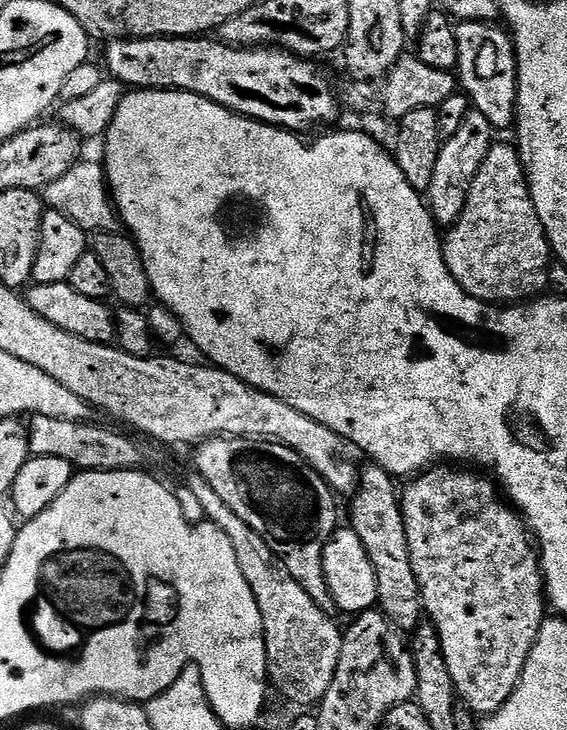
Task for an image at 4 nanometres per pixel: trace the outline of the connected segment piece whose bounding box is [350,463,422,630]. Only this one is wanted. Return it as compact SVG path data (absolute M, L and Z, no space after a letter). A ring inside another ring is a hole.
M369 463L367 467L359 469L356 487L350 496L352 499L350 527L354 530L354 534L358 534L358 538L362 538L362 546L374 566L379 611L383 612L395 627L411 630L421 621L422 601L420 587L414 578L410 562L404 515L400 513L398 484L384 468L379 468L374 463Z

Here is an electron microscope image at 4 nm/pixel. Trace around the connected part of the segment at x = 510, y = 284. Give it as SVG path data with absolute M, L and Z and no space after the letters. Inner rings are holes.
M493 143L470 186L464 209L447 232L442 243L448 272L474 298L487 300L497 306L504 306L509 302L524 302L532 294L528 292L545 283L550 263L548 235L544 233L542 222L534 210L520 153L511 143Z

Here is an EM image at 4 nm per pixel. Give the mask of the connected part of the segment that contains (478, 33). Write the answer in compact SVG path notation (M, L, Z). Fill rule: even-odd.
M466 20L455 25L458 58L455 71L458 73L458 84L471 107L477 112L486 114L493 129L511 129L516 114L516 49L512 47L511 35L503 27L495 28L492 22Z

